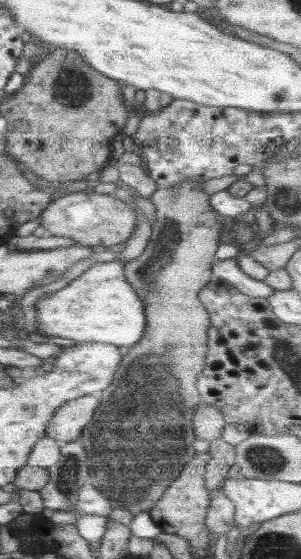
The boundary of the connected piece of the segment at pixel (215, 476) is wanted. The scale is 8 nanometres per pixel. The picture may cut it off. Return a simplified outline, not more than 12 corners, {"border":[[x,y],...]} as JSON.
{"border":[[219,437],[211,442],[204,479],[207,490],[220,489],[235,449]]}

